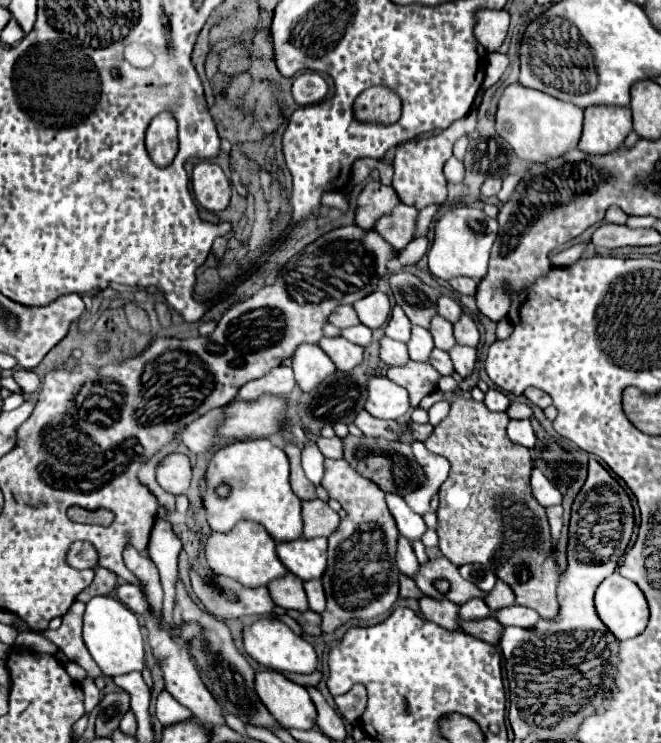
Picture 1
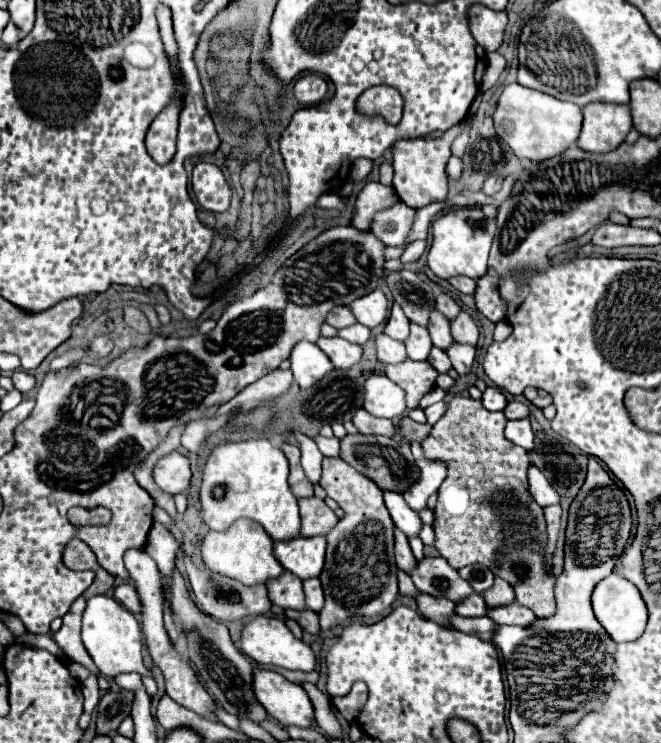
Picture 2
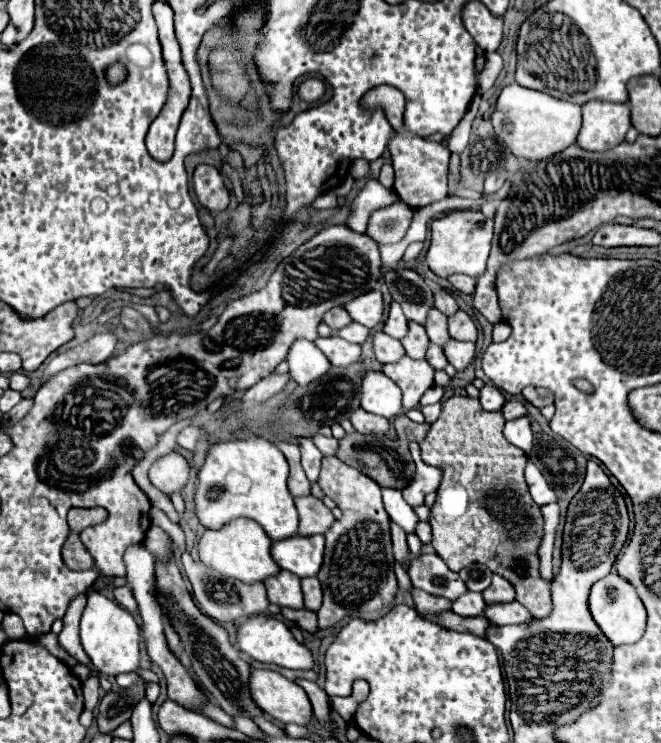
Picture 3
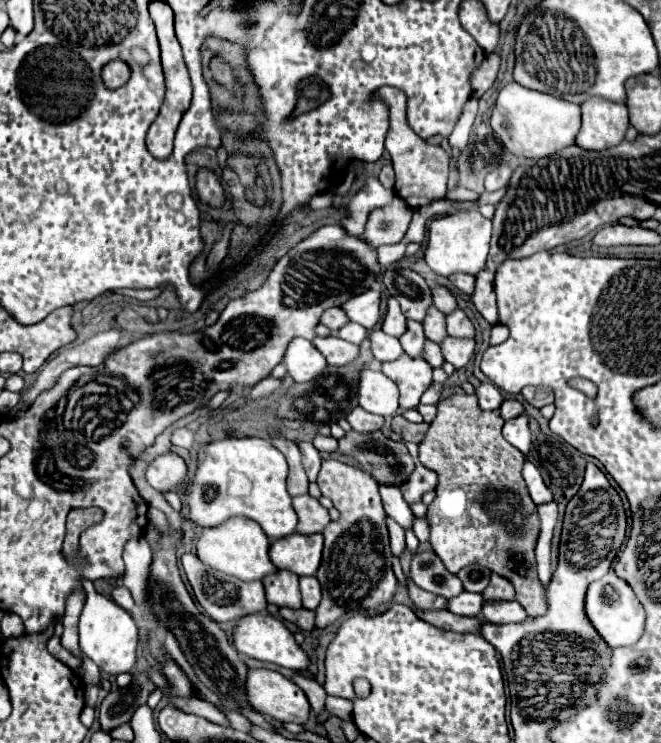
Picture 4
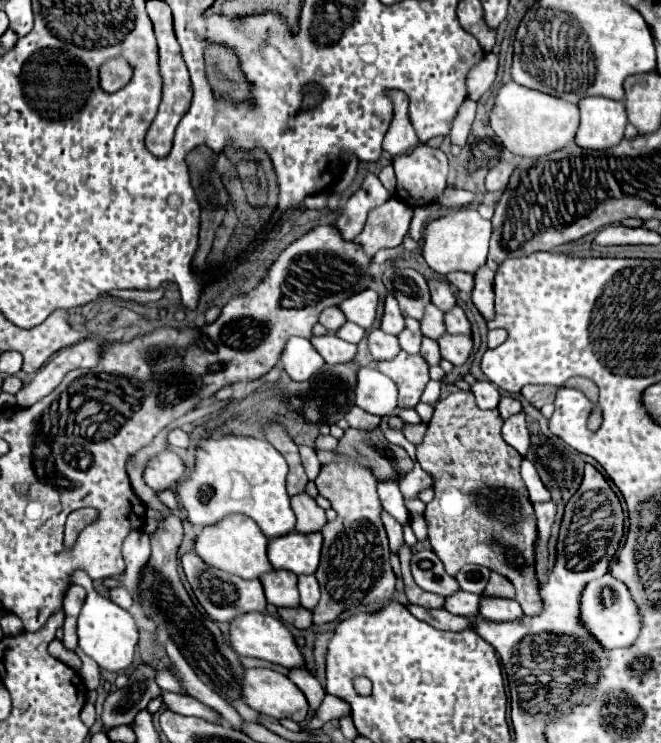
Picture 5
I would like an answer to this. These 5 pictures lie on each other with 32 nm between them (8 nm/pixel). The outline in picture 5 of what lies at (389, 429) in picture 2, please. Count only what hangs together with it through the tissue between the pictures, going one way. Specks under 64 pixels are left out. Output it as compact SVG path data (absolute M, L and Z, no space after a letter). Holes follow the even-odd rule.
M352 406L344 418L346 418L346 422L348 422L352 428L358 428L358 430L372 430L372 428L376 428L376 426L382 422L380 416L368 414L368 412L364 412L362 408L358 408L358 406Z

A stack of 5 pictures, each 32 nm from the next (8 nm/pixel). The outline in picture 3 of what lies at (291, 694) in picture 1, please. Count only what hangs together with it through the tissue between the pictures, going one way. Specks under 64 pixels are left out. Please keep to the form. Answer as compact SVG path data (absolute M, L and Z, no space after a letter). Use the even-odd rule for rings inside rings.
M252 670L250 672L250 694L254 704L268 716L272 716L274 720L278 720L280 724L300 724L306 726L312 718L312 706L310 700L306 696L306 692L292 680L284 678L280 672L274 670Z

